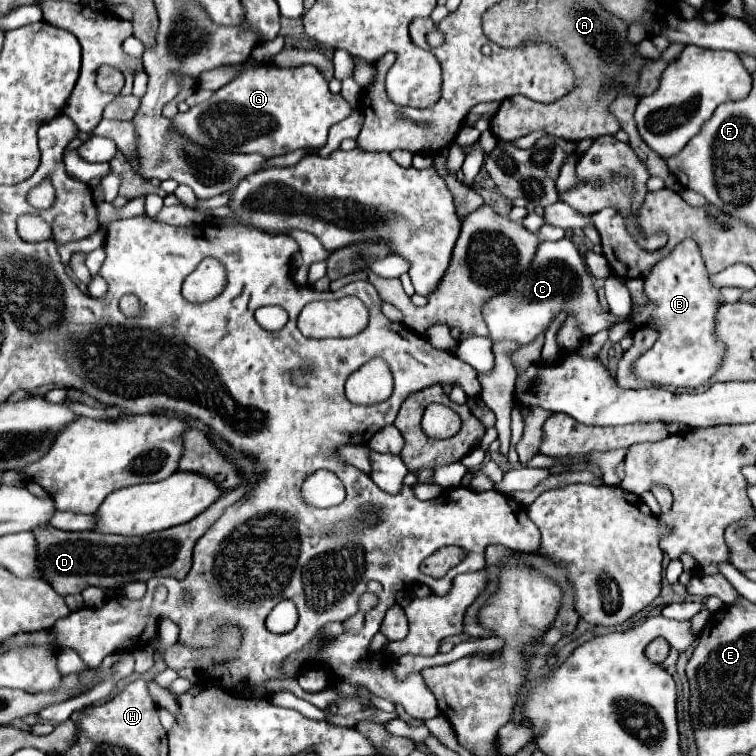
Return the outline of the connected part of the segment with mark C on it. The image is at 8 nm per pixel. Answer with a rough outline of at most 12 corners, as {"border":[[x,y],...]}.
{"border":[[570,239],[544,241],[512,291],[484,301],[494,341],[530,345],[558,313],[586,337],[648,305],[626,280],[632,311],[604,311]]}

